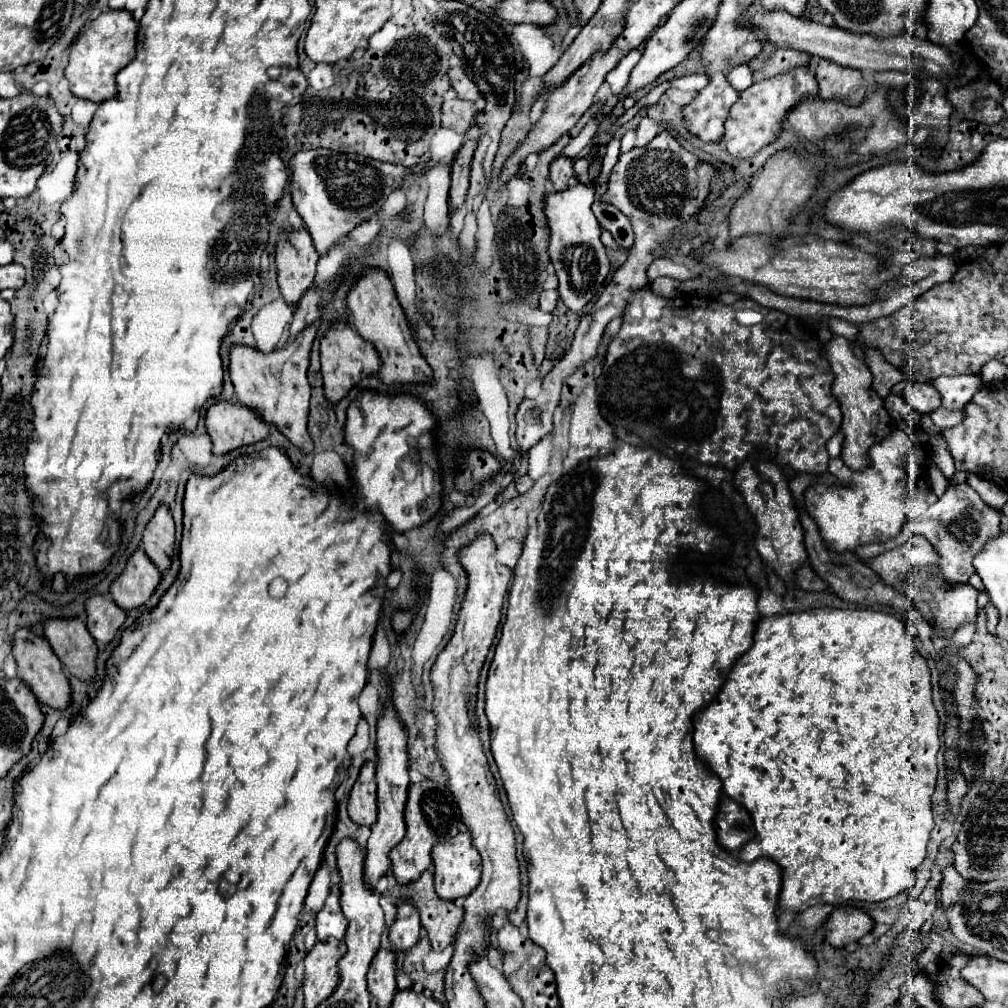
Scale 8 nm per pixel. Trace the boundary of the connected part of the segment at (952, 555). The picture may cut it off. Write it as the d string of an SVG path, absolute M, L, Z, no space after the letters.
M967 483L949 485L945 495L937 503L933 503L921 517L917 517L915 521L911 519L895 541L889 541L887 545L867 545L867 547L859 549L857 555L861 559L875 557L875 553L883 553L895 545L907 543L913 535L927 537L931 541L931 545L939 551L939 555L941 555L939 567L943 569L943 575L951 583L967 581L969 575L975 573L975 567L973 567L975 555L987 545L989 539L999 535L999 513L995 509L991 509Z

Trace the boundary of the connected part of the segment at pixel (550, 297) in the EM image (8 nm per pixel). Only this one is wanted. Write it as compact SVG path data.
M543 291L541 299L539 299L539 309L545 311L545 313L551 313L557 305L557 299L559 299L557 291Z

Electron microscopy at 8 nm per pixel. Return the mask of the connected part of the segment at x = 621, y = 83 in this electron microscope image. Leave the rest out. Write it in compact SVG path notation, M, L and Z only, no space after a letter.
M631 51L627 57L623 57L617 67L607 75L607 83L611 85L611 91L613 95L619 95L627 83L629 83L629 75L631 75L631 69L633 65L641 59L641 51Z

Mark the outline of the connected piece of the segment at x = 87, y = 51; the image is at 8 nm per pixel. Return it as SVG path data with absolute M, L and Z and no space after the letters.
M105 11L97 15L71 49L69 65L65 69L71 93L79 99L87 99L93 103L113 99L117 93L115 89L117 71L129 65L131 57L135 57L135 39L137 39L137 25L127 11Z

